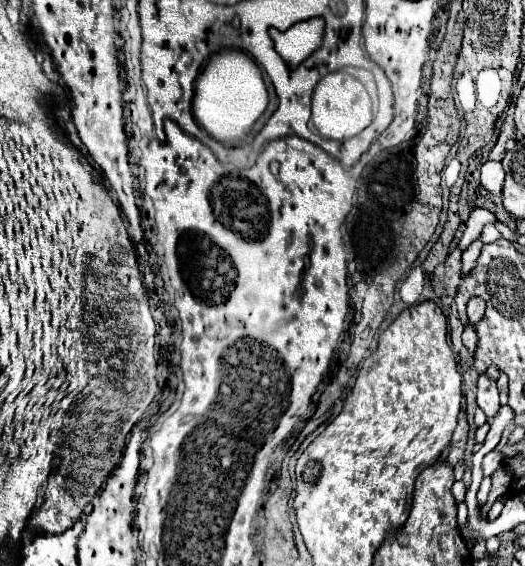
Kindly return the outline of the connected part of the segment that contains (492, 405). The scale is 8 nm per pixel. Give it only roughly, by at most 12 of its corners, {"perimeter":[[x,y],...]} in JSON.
{"perimeter":[[485,373],[477,381],[477,405],[485,415],[499,411],[497,385]]}

